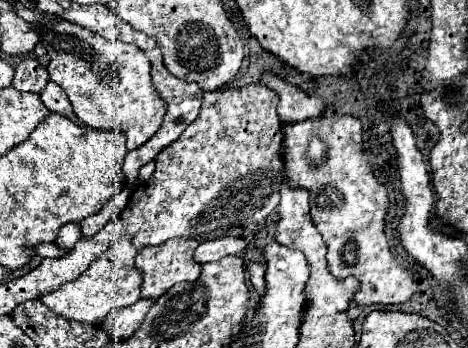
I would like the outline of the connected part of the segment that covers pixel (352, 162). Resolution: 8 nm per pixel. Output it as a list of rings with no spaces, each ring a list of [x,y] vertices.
[[[322,117],[308,125],[308,133],[304,127],[296,129],[296,125],[282,123],[284,129],[284,163],[286,163],[286,177],[290,187],[300,187],[310,193],[310,219],[322,233],[328,253],[328,271],[336,279],[356,277],[362,283],[362,289],[350,303],[348,319],[356,321],[364,307],[370,305],[398,305],[406,303],[416,291],[416,279],[398,263],[392,255],[386,233],[384,233],[384,217],[390,207],[390,197],[386,187],[374,177],[372,165],[368,161],[366,149],[362,145],[362,123],[356,117]]]

